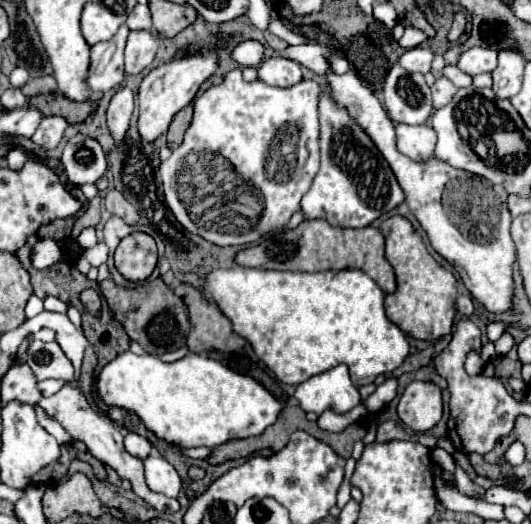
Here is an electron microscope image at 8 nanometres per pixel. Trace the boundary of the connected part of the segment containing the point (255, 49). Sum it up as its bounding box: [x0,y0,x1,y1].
[231,39,265,67]

